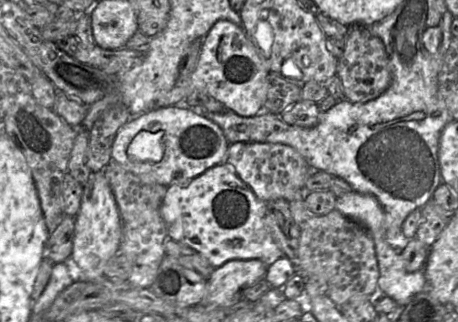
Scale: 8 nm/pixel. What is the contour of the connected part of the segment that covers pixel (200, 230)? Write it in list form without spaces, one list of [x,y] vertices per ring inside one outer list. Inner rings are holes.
[[[224,162],[207,169],[185,184],[168,185],[160,206],[160,214],[165,222],[168,237],[202,254],[215,269],[230,260],[249,259],[259,259],[269,267],[285,256],[266,225],[266,211],[267,202],[259,199]],[[235,239],[240,240],[238,247],[232,246],[232,241]]]

